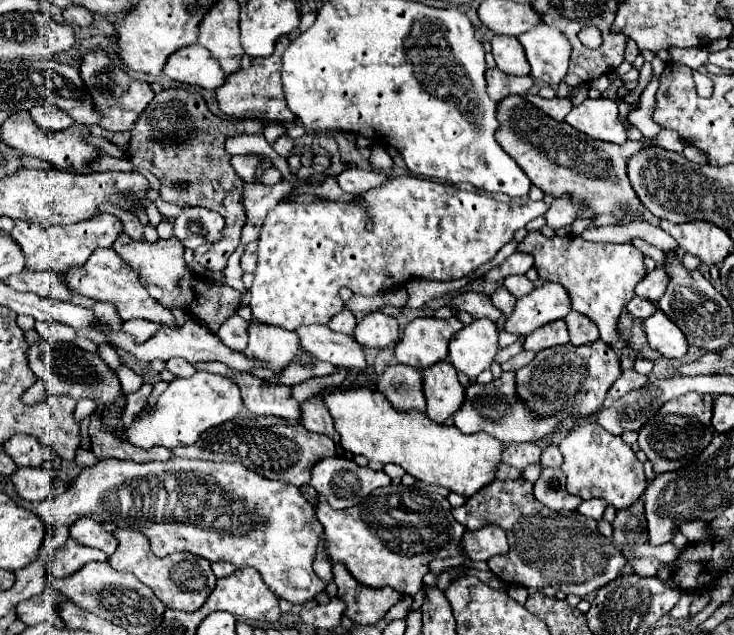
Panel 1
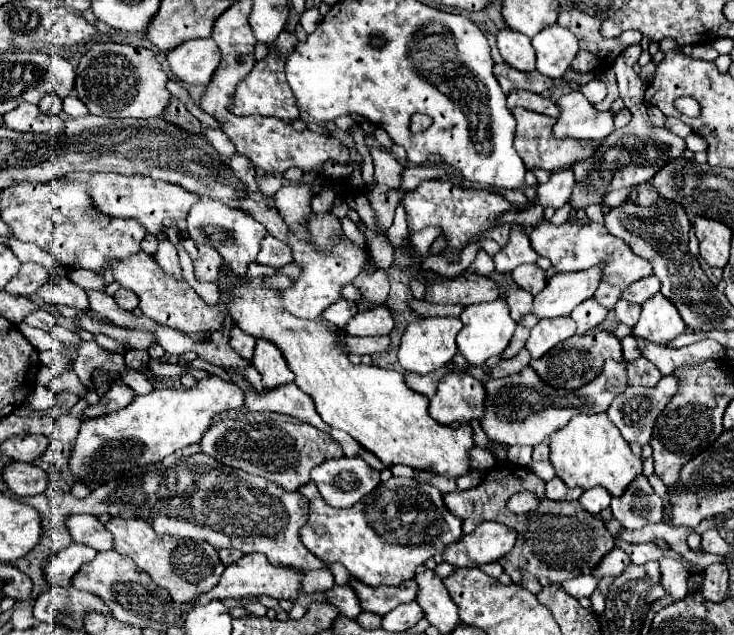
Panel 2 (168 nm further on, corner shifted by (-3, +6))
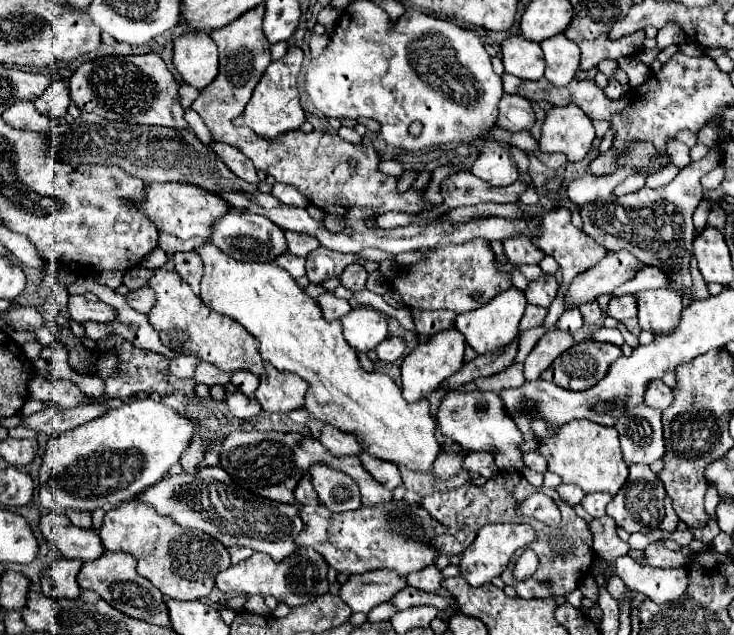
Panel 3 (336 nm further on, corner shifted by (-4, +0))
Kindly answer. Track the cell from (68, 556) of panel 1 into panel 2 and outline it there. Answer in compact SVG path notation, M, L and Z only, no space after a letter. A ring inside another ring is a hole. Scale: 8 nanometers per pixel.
M71 543L67 549L57 551L47 561L47 565L43 565L47 583L57 585L57 587L69 587L71 577L79 571L79 567L93 561L95 555L97 555L95 549L87 545L79 545L79 543Z

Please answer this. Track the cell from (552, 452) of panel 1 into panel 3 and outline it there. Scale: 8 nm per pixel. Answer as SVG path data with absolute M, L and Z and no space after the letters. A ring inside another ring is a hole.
M536 451L524 455L524 465L530 467L530 469L534 469L534 471L538 471L538 473L544 473L544 471L546 471L546 461L544 461L544 457L542 457L540 453L536 453Z

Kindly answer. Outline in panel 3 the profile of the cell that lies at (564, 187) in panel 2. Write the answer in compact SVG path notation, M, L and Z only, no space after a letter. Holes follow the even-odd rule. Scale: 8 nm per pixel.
M620 167L620 169L616 169L616 173L612 173L608 177L592 177L590 173L576 175L564 187L566 199L572 201L574 205L582 207L582 205L588 205L588 203L592 203L596 199L610 197L612 195L612 189L618 183L622 183L628 175L632 175L634 171L636 169L632 169L632 167Z

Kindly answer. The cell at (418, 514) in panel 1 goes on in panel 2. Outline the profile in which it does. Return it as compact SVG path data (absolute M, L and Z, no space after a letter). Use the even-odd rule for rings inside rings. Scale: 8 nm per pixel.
M391 477L349 509L329 507L317 495L312 480L298 491L308 499L311 509L309 521L301 531L303 545L315 557L323 559L325 565L343 563L357 581L367 585L399 585L413 579L417 565L443 553L463 533L461 519L447 511L439 489L425 481Z

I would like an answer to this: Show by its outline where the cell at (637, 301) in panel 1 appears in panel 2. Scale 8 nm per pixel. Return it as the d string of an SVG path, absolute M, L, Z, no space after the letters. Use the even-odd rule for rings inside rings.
M619 301L619 303L613 307L613 311L615 311L615 317L617 317L621 323L625 323L627 327L633 327L633 325L639 321L639 311L641 311L641 307L635 305L635 303Z

